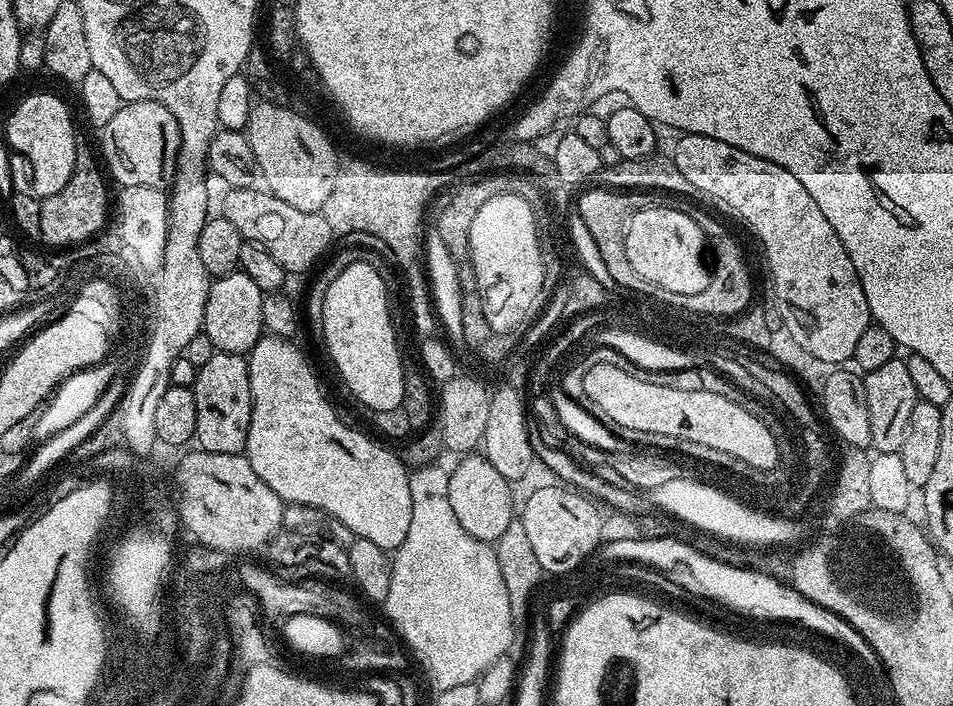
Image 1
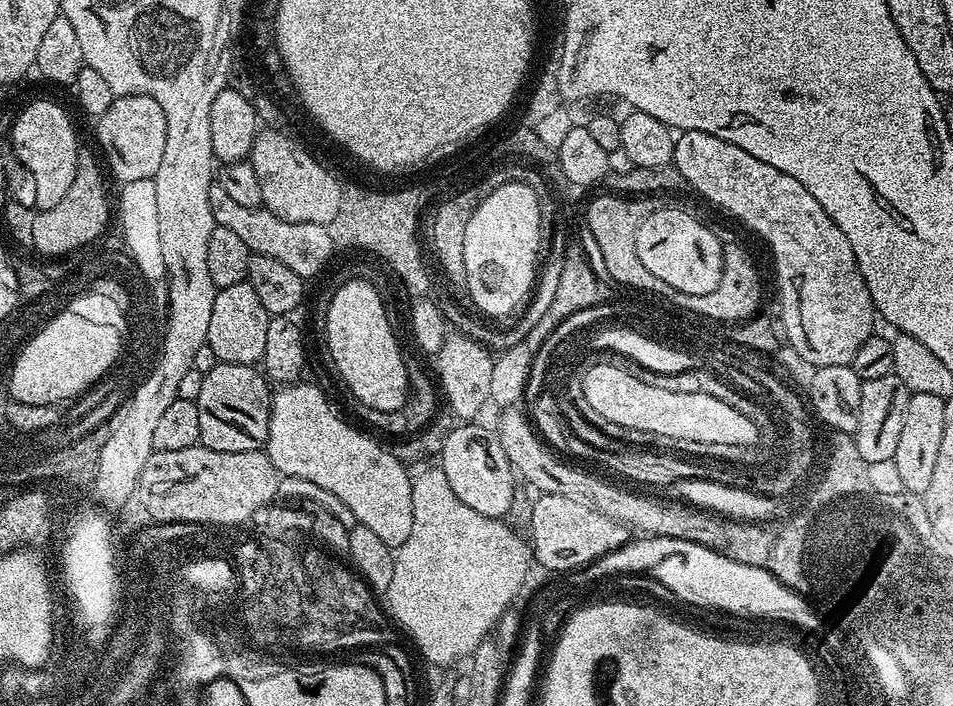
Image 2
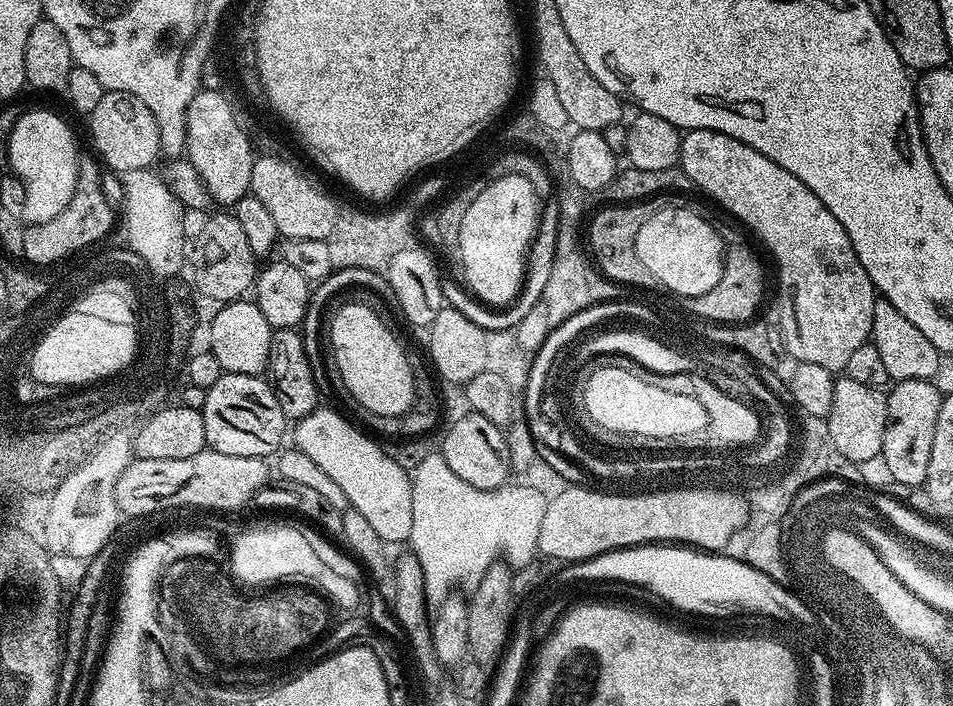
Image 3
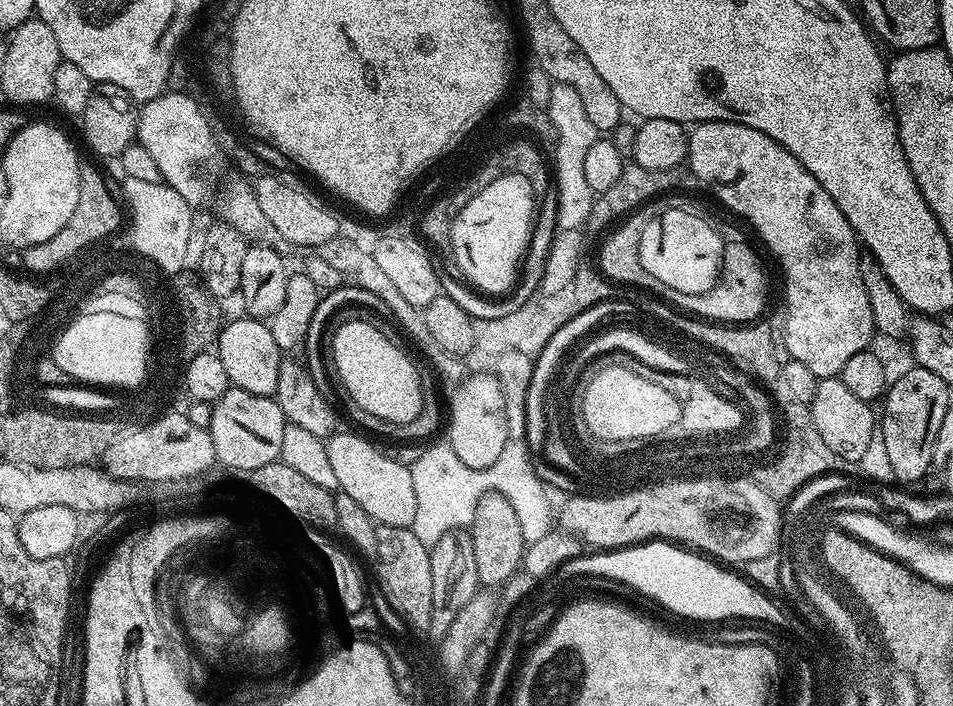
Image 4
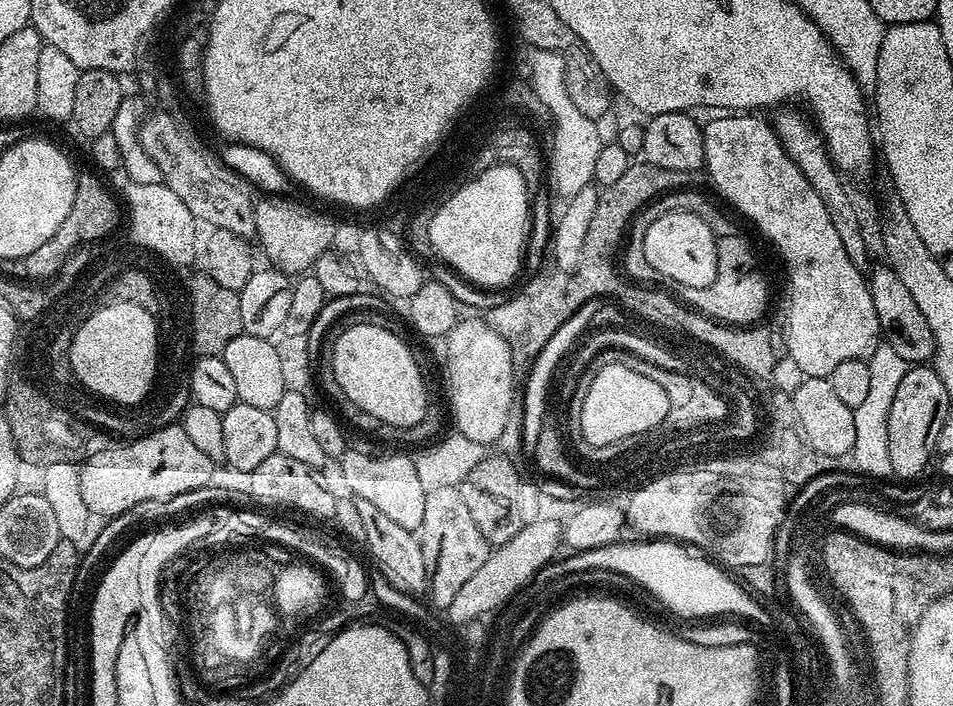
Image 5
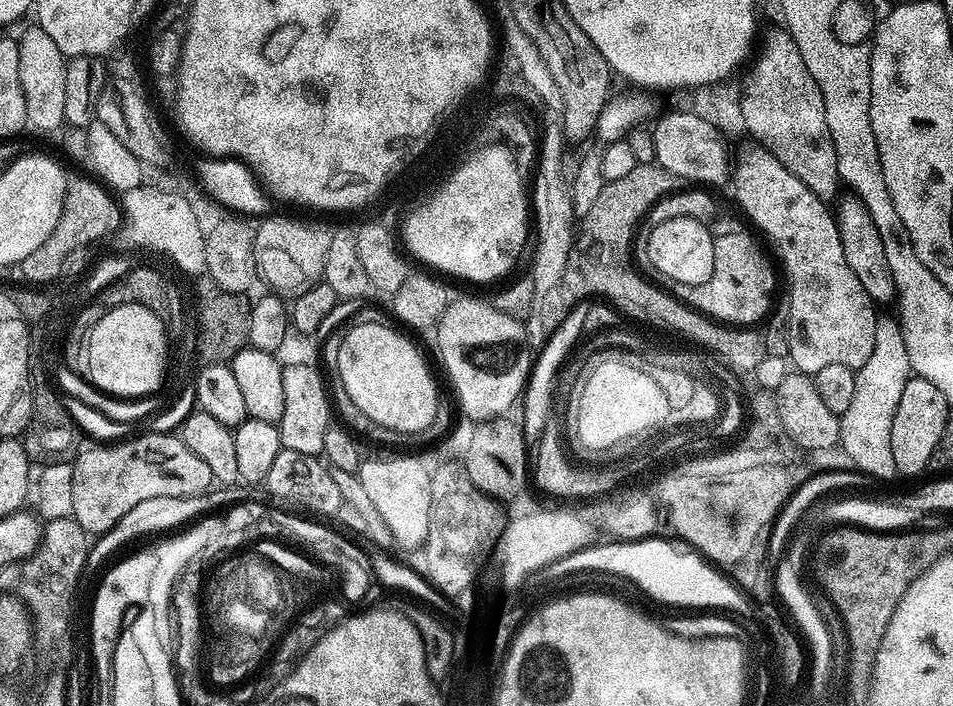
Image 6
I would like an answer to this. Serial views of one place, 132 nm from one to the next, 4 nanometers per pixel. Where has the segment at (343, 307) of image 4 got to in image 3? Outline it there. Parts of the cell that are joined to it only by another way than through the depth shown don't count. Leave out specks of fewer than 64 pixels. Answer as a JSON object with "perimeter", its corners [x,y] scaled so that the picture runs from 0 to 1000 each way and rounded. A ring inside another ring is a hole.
{"perimeter":[[[354,380],[347,385],[340,397],[335,398],[327,409],[327,421],[323,424],[321,433],[321,445],[317,460],[317,475],[321,499],[321,508],[325,516],[326,528],[328,530],[329,541],[333,544],[333,552],[338,562],[341,574],[347,575],[358,586],[367,586],[367,575],[376,575],[371,562],[363,552],[363,541],[359,544],[349,544],[348,541],[348,490],[344,486],[344,460],[348,448],[360,431],[379,431],[388,439],[392,439],[392,445],[397,445],[397,450],[410,455],[413,443],[417,441],[416,418],[409,405],[406,390],[402,385],[393,385],[388,381],[369,381],[369,380]]]}

